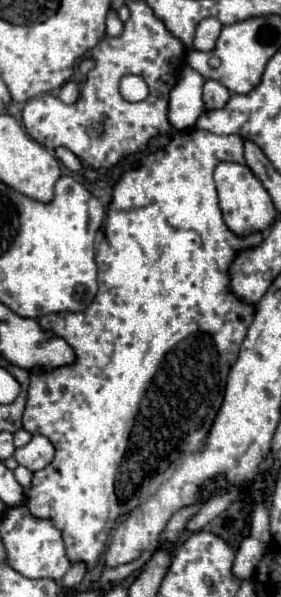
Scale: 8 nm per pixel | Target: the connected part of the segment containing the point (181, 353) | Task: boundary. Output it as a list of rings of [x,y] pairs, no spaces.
[[[189,128],[189,132],[181,132],[173,136],[171,144],[155,154],[149,154],[139,168],[123,172],[119,184],[113,190],[113,202],[109,206],[109,218],[105,224],[105,240],[99,246],[97,252],[97,268],[99,268],[99,292],[95,300],[83,310],[83,312],[59,312],[59,314],[47,314],[41,320],[41,330],[53,336],[63,338],[75,352],[75,362],[51,370],[43,370],[41,366],[31,368],[31,384],[29,384],[29,396],[23,412],[23,428],[31,434],[47,436],[55,446],[55,458],[49,466],[43,470],[37,470],[33,474],[33,482],[29,488],[29,510],[37,518],[49,518],[53,524],[63,532],[67,556],[71,562],[85,562],[87,568],[93,568],[105,548],[107,536],[111,526],[121,514],[131,512],[139,504],[143,504],[147,498],[155,494],[155,490],[161,486],[163,480],[167,480],[173,474],[173,466],[181,464],[187,454],[199,452],[203,448],[203,442],[213,426],[213,420],[221,408],[223,394],[225,394],[225,380],[229,366],[235,364],[239,346],[247,334],[249,324],[253,322],[255,308],[241,304],[231,292],[229,292],[229,278],[227,268],[235,254],[243,248],[257,246],[263,240],[261,232],[251,232],[247,236],[233,234],[227,224],[223,222],[221,208],[217,204],[217,192],[213,188],[213,170],[217,162],[239,162],[243,164],[243,138],[241,136],[217,136],[207,130],[195,130]]]

